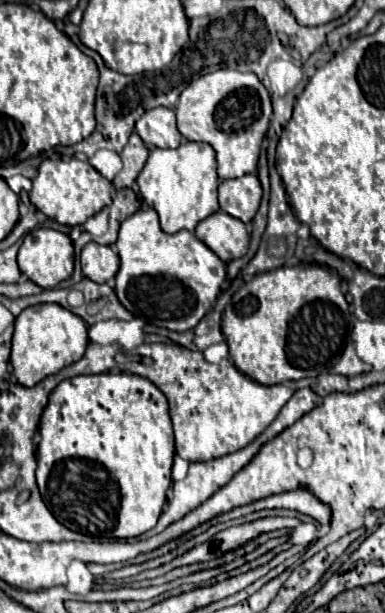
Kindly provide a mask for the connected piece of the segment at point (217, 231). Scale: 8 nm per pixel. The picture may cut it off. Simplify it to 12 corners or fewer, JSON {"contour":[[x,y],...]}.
{"contour":[[218,211],[196,237],[224,263],[246,255],[242,221]]}

